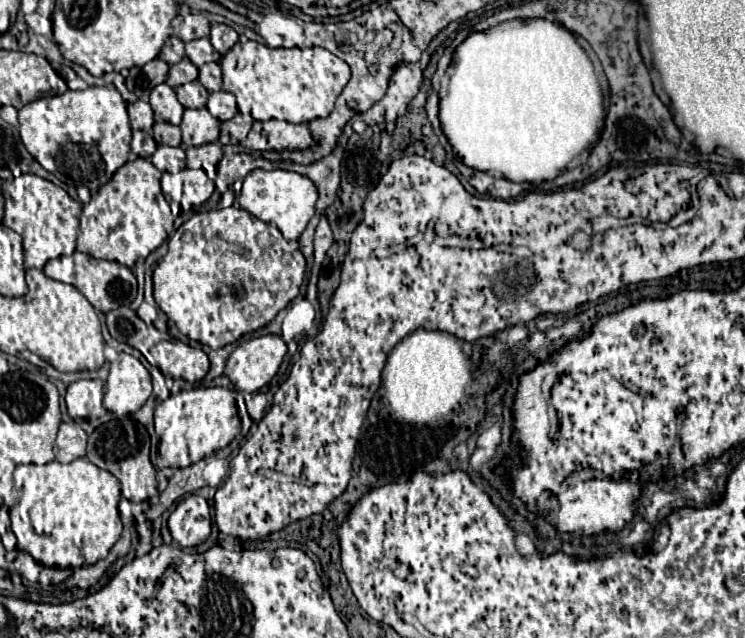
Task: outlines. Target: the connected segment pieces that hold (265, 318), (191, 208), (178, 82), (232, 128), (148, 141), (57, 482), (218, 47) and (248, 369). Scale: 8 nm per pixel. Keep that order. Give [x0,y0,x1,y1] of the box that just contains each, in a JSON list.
[[154,206,306,348],[161,168,214,214],[166,58,198,88],[219,112,254,145],[130,130,156,158],[20,458,122,568],[210,24,239,54],[224,336,286,392]]

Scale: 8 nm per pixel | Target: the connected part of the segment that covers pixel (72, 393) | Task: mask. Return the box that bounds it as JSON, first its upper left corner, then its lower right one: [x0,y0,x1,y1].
[66,380,106,420]

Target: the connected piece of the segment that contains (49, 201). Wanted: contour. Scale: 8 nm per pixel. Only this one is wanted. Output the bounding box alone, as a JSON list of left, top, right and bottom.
[2,174,82,268]

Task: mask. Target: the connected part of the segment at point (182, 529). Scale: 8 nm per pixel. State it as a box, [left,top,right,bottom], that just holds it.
[168,494,210,548]

